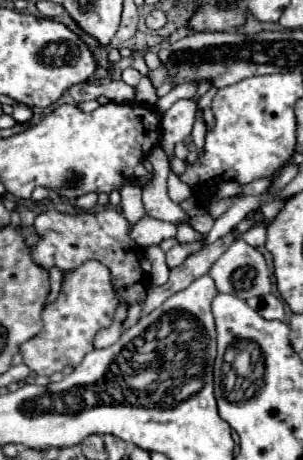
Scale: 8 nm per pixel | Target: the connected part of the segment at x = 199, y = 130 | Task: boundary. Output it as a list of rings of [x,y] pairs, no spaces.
[[[197,111],[197,121],[193,125],[193,141],[199,149],[199,153],[203,151],[203,139],[205,139],[205,133],[207,133],[207,127],[205,127],[205,121],[201,117],[201,111]]]

